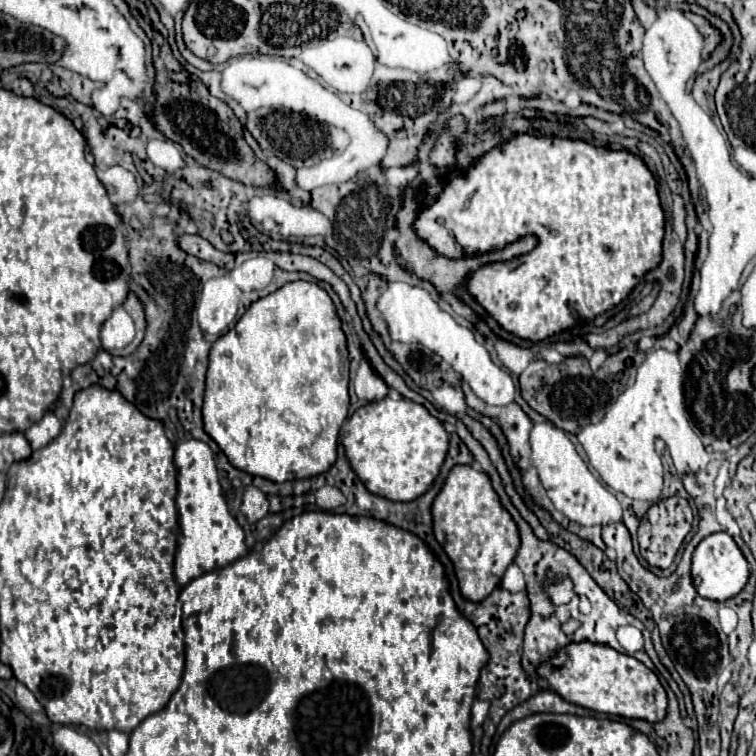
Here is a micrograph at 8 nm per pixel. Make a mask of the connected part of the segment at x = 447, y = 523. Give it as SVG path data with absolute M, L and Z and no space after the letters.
M471 466L451 468L431 510L433 534L453 562L463 598L469 602L481 602L497 588L503 572L519 550L519 532L513 518L501 506L499 496L491 488L489 476Z

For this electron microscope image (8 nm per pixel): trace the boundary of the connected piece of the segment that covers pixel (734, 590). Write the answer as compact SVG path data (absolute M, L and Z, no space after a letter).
M715 532L697 544L697 548L693 552L691 572L693 572L693 586L699 596L723 602L743 590L743 586L749 578L749 564L745 560L745 556L741 554L741 550L737 548L735 540L727 532Z

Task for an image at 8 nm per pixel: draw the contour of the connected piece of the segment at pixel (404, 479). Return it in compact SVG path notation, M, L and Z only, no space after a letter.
M385 396L379 402L371 402L355 410L353 416L343 422L339 440L363 486L371 494L393 502L409 502L425 494L439 474L449 448L449 434L443 424L421 404L401 396Z

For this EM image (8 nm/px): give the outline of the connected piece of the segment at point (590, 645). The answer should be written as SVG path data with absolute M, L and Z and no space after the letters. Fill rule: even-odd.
M571 642L569 646L563 646L561 650L557 650L549 660L541 662L537 666L537 676L541 676L543 680L547 680L549 688L553 692L557 692L563 700L595 710L595 712L603 712L603 714L615 714L615 716L623 716L623 718L643 718L647 722L659 722L665 716L665 708L667 708L667 694L659 682L659 678L639 660L635 660L629 654L621 654L617 650L613 650L611 646L597 646L595 642ZM647 694L653 694L653 702L647 700Z

